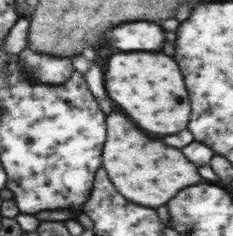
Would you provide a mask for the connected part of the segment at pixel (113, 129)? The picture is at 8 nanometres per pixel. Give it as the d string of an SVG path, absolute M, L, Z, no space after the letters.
M112 113L106 117L106 129L110 129L110 137L106 137L106 149L102 149L102 167L110 173L110 181L118 185L118 193L122 193L122 197L130 197L136 205L154 209L164 205L182 187L196 185L200 181L194 165L190 165L178 149L148 139L124 115Z

